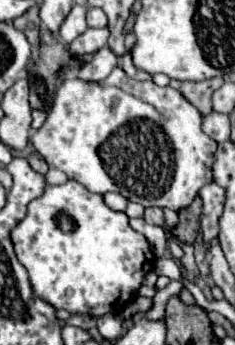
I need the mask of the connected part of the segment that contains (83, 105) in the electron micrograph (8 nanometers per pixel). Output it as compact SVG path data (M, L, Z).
M116 67L110 77L102 83L94 83L94 81L82 81L78 77L68 77L64 79L64 83L58 87L56 97L54 97L54 105L44 121L44 125L32 135L32 147L44 157L46 163L54 165L56 169L62 169L70 179L76 179L80 183L84 183L84 187L88 187L88 191L92 193L108 193L108 191L116 191L122 193L128 201L140 203L142 207L160 207L160 209L172 209L172 211L180 211L186 209L192 199L198 195L198 191L212 181L212 163L216 161L216 141L210 139L204 131L202 131L202 113L184 97L180 95L180 91L172 89L172 87L158 87L154 81L134 81L130 79L120 67Z

